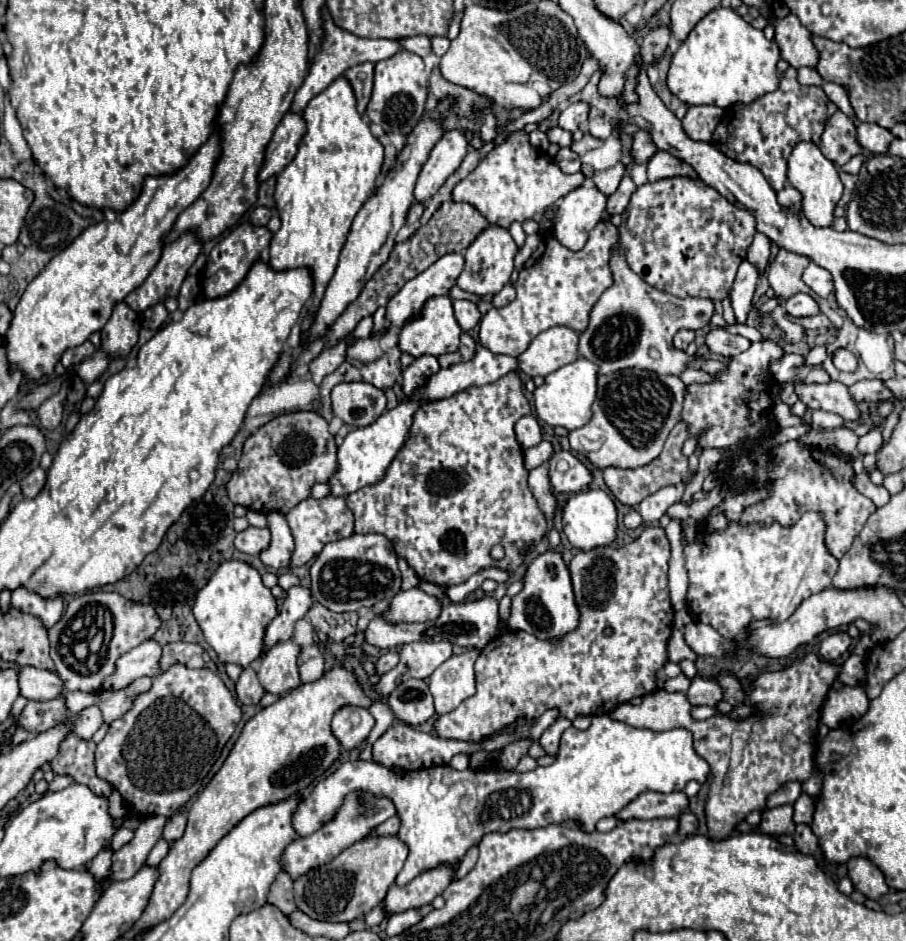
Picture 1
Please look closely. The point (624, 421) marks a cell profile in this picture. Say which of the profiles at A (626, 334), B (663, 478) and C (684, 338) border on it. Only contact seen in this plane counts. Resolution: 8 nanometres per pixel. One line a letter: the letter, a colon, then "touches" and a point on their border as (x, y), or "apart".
A: touches (640, 368)
B: touches (650, 460)
C: apart

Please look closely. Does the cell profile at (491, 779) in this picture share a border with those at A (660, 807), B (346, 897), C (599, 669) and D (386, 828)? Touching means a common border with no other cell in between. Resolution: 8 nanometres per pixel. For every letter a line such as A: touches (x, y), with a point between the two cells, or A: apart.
A: touches (644, 792)
B: touches (406, 856)
C: touches (600, 714)
D: touches (399, 824)

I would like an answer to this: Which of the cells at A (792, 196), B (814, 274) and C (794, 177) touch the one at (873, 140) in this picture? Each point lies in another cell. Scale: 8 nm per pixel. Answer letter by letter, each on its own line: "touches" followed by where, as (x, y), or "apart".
A: apart
B: apart
C: apart

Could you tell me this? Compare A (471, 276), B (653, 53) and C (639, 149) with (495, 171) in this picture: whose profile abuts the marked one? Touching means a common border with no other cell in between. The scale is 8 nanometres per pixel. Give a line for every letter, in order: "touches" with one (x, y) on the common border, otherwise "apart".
A: touches (499, 225)
B: apart
C: apart

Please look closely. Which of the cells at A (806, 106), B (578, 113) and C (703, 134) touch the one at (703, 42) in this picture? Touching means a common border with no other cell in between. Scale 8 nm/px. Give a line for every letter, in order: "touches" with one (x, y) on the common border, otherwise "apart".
A: touches (757, 97)
B: apart
C: touches (708, 104)

